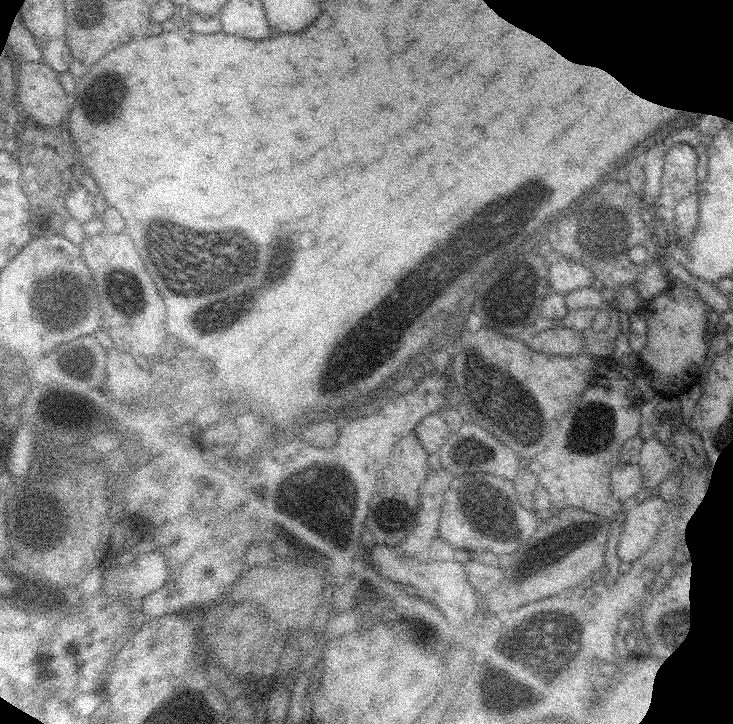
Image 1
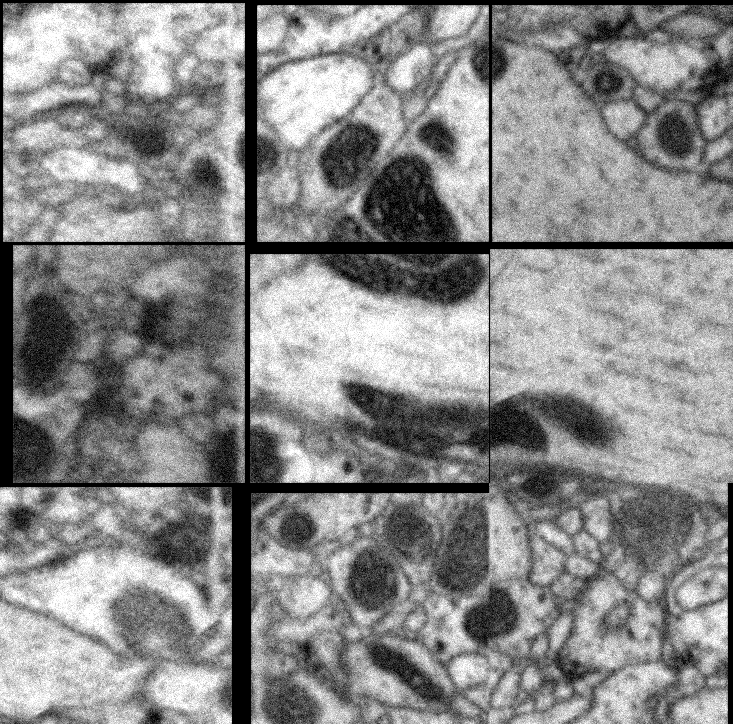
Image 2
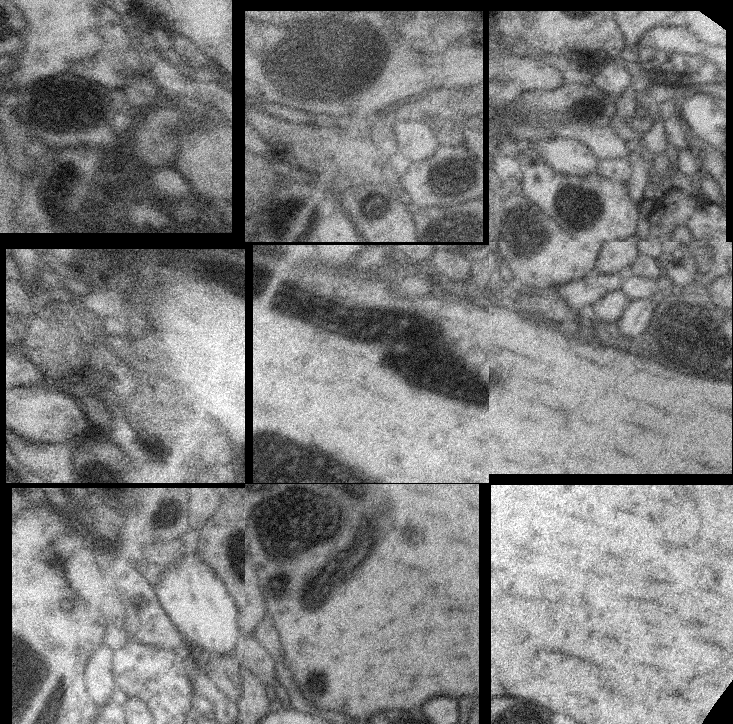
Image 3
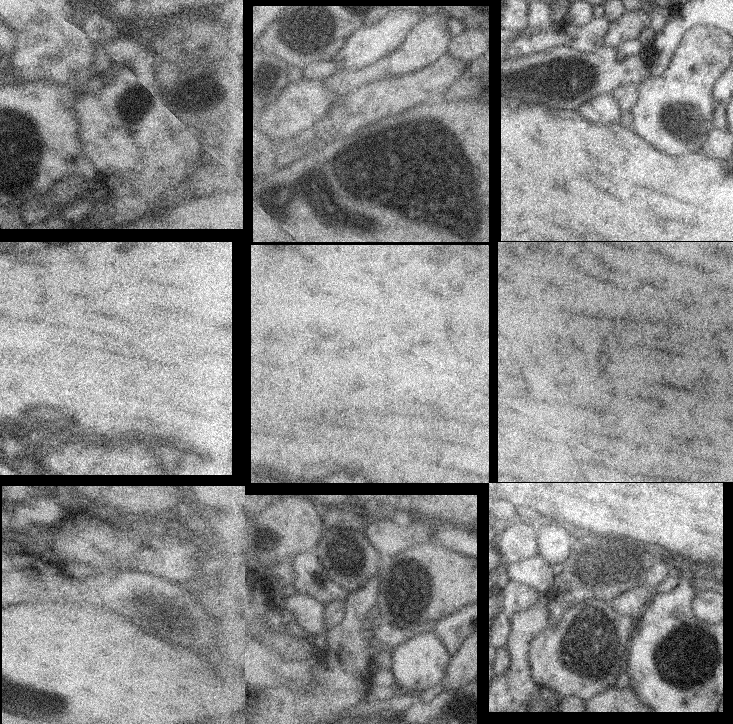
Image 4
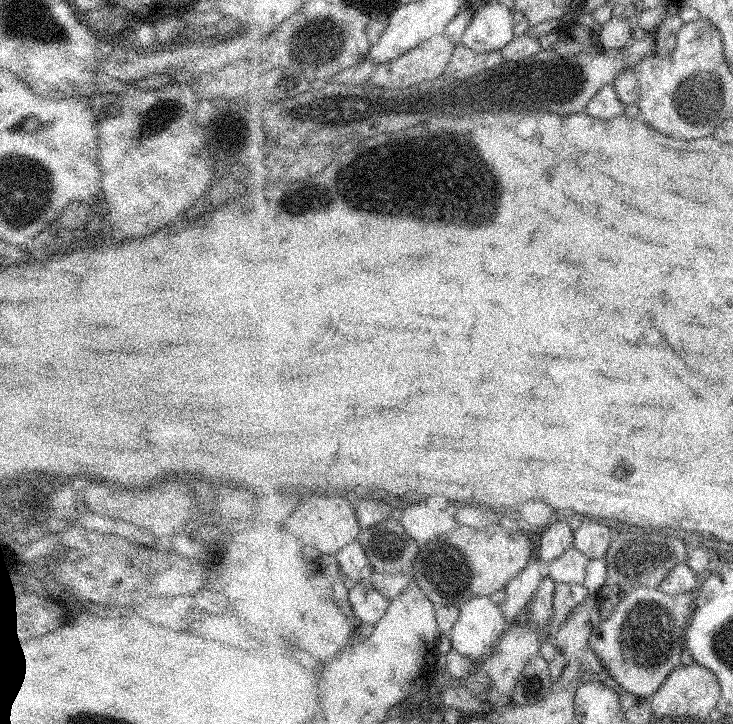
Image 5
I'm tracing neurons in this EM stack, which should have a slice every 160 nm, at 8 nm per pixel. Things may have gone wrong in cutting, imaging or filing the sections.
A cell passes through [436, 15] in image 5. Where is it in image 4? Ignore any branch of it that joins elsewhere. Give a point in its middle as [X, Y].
[368, 46]

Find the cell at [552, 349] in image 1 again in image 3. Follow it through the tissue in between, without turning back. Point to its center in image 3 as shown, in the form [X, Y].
[621, 250]

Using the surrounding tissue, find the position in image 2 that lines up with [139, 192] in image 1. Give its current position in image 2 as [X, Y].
[438, 128]

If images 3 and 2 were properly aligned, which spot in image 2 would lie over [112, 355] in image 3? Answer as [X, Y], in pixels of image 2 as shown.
[136, 256]

